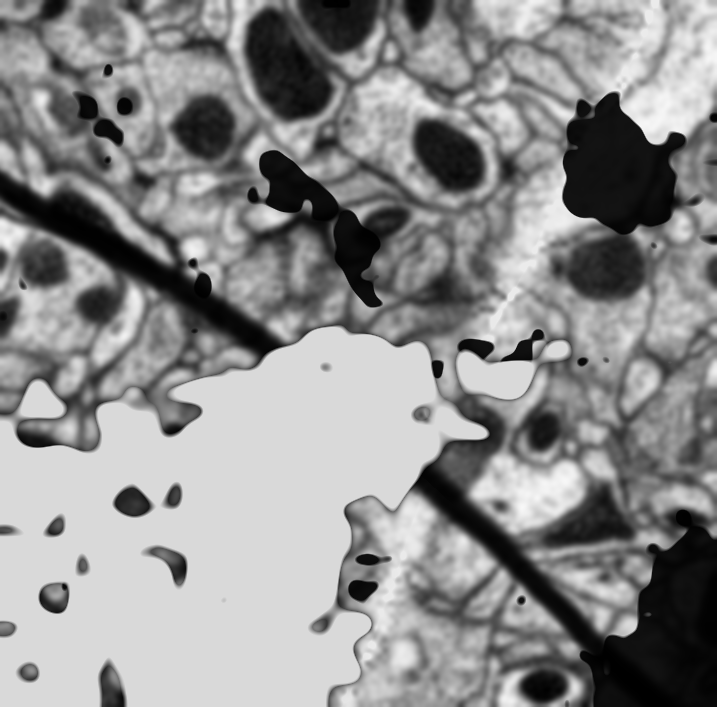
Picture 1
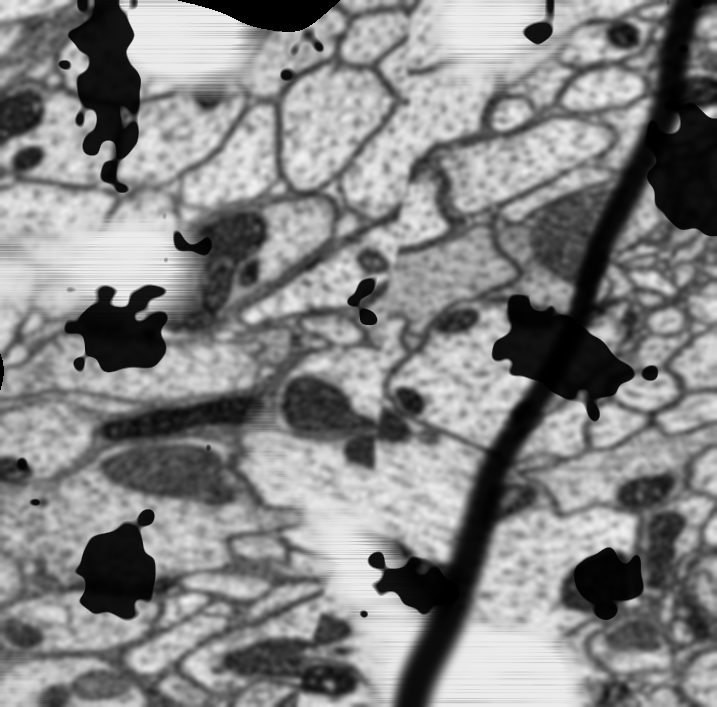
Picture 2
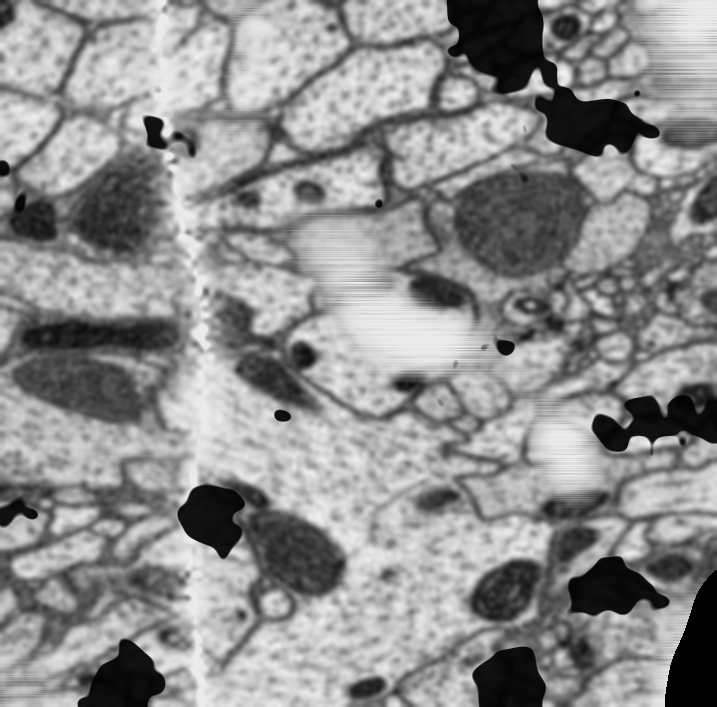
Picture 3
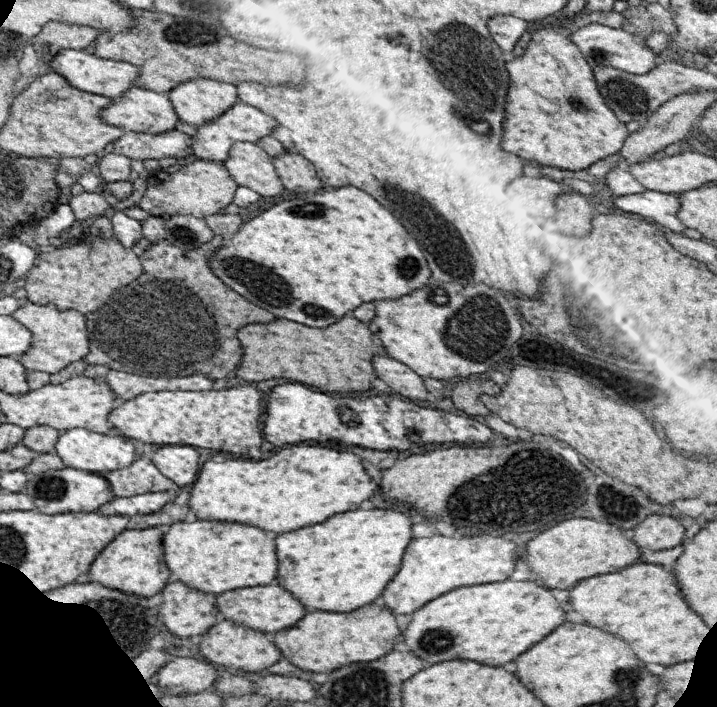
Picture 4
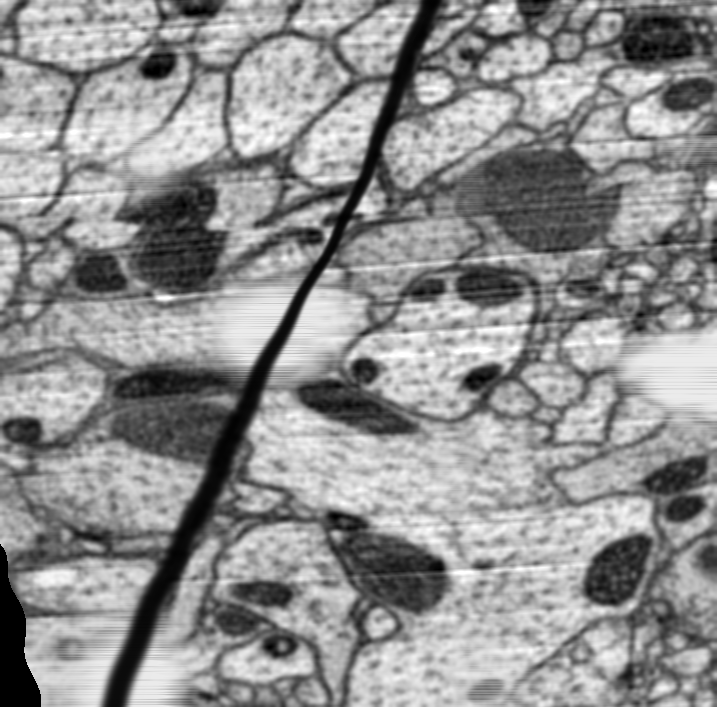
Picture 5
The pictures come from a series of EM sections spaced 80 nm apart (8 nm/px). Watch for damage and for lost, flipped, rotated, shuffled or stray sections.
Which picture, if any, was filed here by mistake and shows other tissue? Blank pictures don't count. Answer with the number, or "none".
1

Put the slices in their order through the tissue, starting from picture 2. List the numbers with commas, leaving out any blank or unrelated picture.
2, 3, 5, 4

